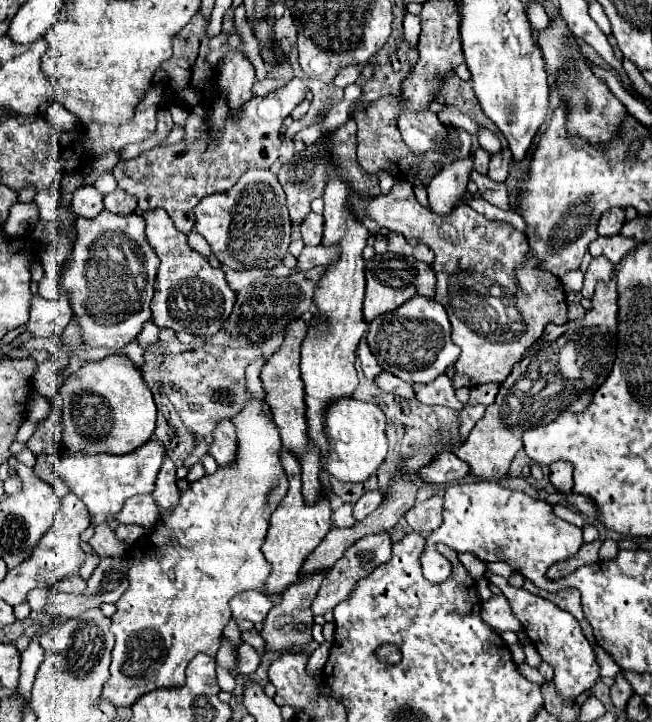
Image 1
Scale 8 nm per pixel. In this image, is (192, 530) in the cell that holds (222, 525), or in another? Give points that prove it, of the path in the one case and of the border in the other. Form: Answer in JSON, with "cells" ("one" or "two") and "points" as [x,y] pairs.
{"cells":"one","points":[[221,531]]}

